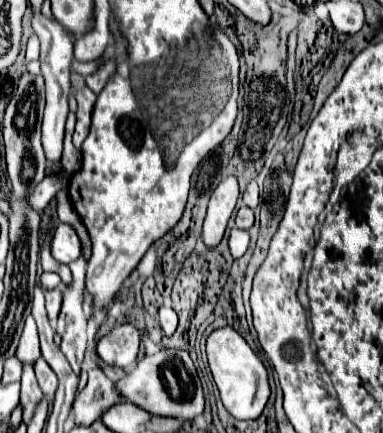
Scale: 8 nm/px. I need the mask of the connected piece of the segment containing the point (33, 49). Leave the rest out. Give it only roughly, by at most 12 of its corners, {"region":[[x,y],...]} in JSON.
{"region":[[38,37],[26,43],[26,63],[40,57]]}

